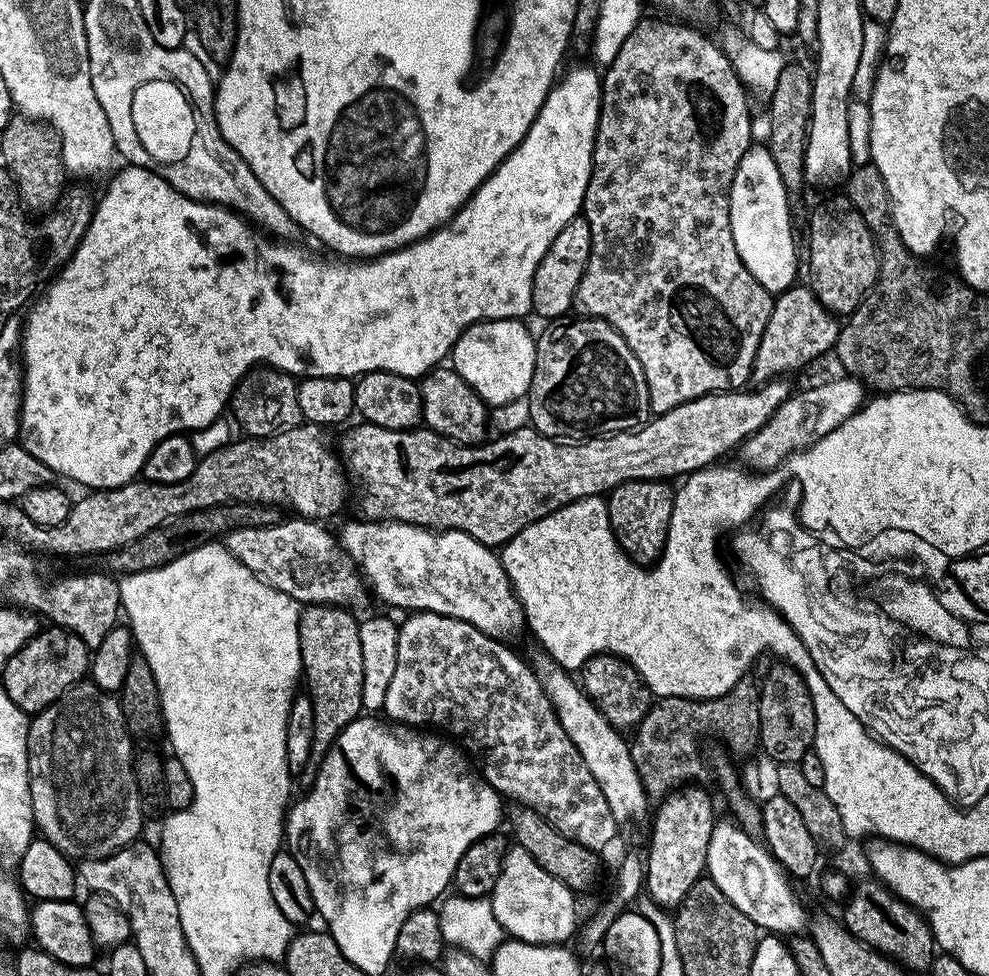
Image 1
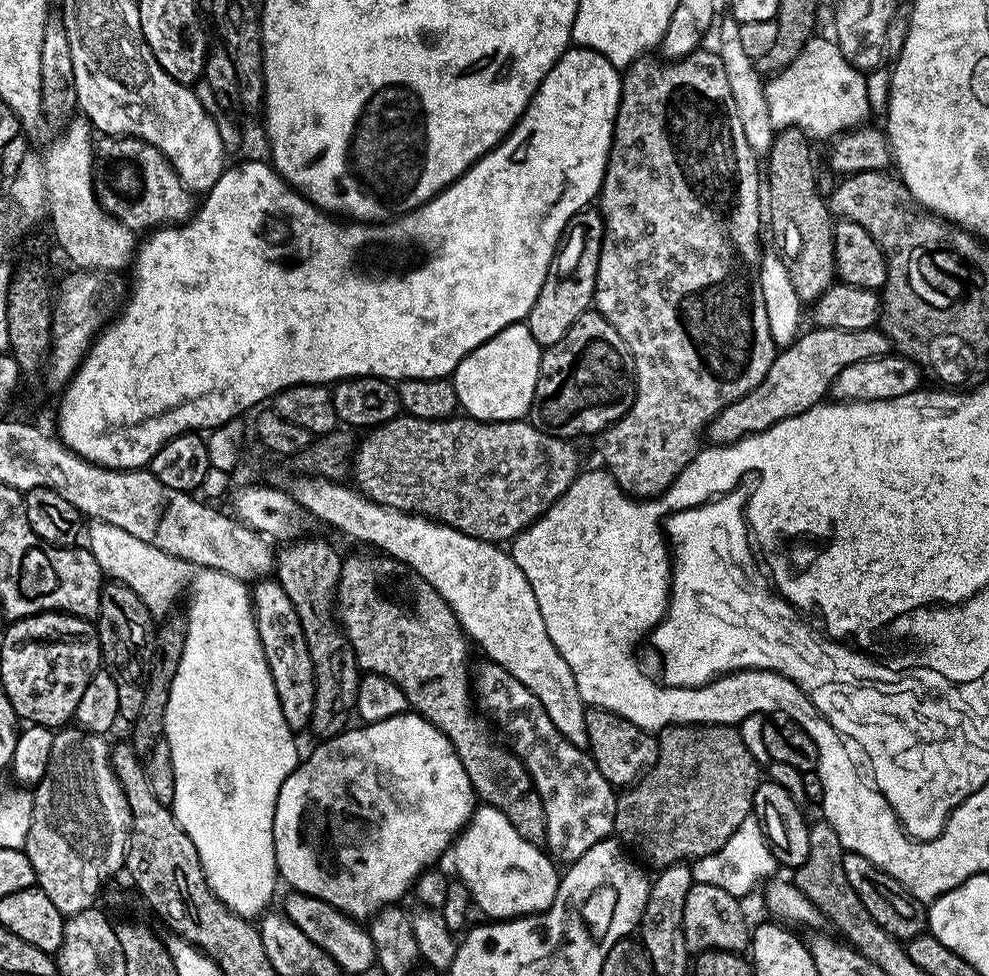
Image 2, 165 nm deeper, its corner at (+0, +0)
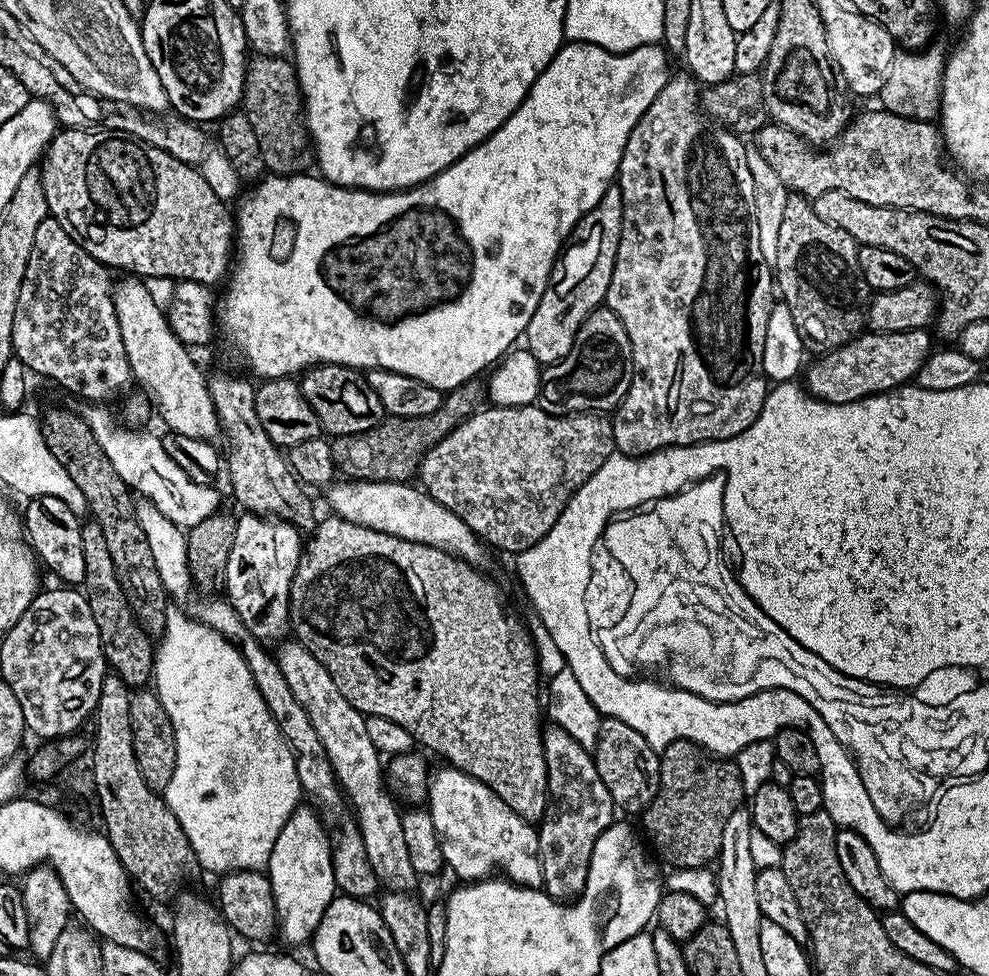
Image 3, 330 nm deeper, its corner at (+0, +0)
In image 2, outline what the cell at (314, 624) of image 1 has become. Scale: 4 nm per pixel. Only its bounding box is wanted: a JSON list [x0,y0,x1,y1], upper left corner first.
[274,539,362,741]

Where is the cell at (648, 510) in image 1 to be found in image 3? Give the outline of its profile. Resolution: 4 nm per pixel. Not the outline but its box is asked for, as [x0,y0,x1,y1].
[604,75,774,456]

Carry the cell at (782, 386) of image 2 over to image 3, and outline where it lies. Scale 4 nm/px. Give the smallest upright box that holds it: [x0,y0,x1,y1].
[802,329,934,404]

